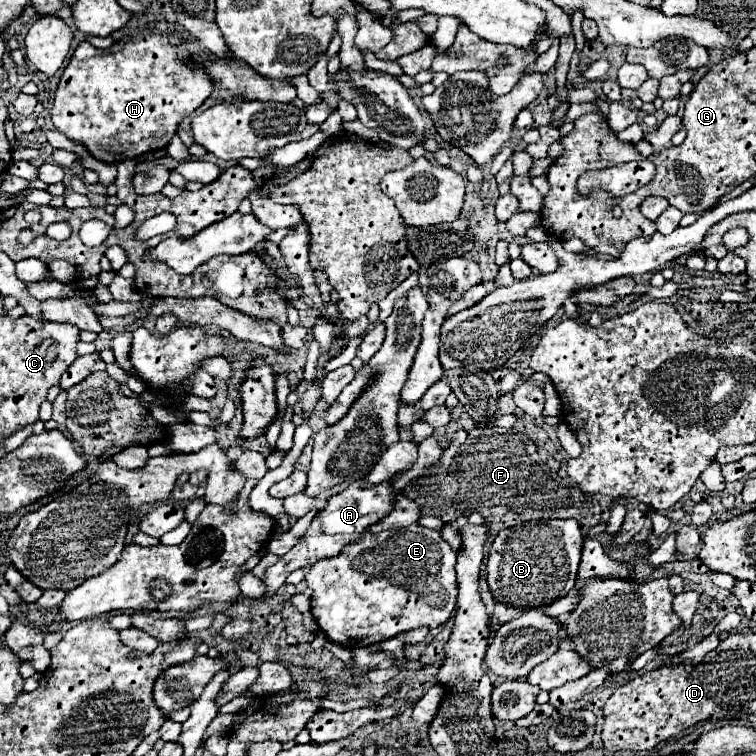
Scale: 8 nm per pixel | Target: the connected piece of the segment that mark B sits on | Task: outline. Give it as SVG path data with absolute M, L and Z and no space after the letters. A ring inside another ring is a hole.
M537 520L499 532L487 562L487 582L495 602L537 608L569 594L577 580L583 532L577 520Z

